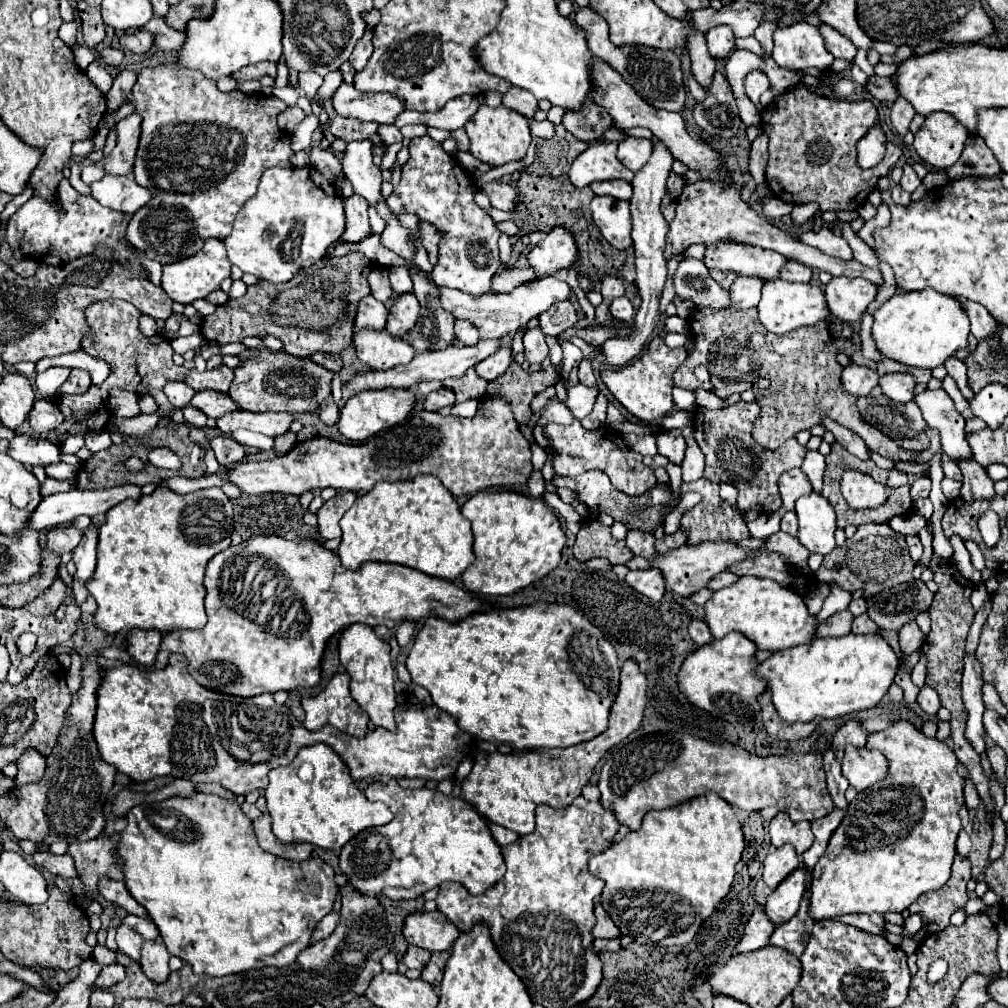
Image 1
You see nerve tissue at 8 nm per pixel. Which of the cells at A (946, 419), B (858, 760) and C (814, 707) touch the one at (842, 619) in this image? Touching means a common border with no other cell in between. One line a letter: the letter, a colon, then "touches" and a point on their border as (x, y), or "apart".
A: apart
B: apart
C: touches (834, 636)

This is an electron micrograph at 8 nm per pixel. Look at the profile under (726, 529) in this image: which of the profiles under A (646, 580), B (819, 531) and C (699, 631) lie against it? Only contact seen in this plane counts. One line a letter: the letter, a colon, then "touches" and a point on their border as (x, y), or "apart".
A: apart
B: apart
C: apart

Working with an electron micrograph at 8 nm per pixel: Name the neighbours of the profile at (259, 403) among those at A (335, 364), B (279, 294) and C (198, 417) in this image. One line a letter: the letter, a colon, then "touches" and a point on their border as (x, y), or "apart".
A: touches (320, 365)
B: touches (294, 355)
C: apart

